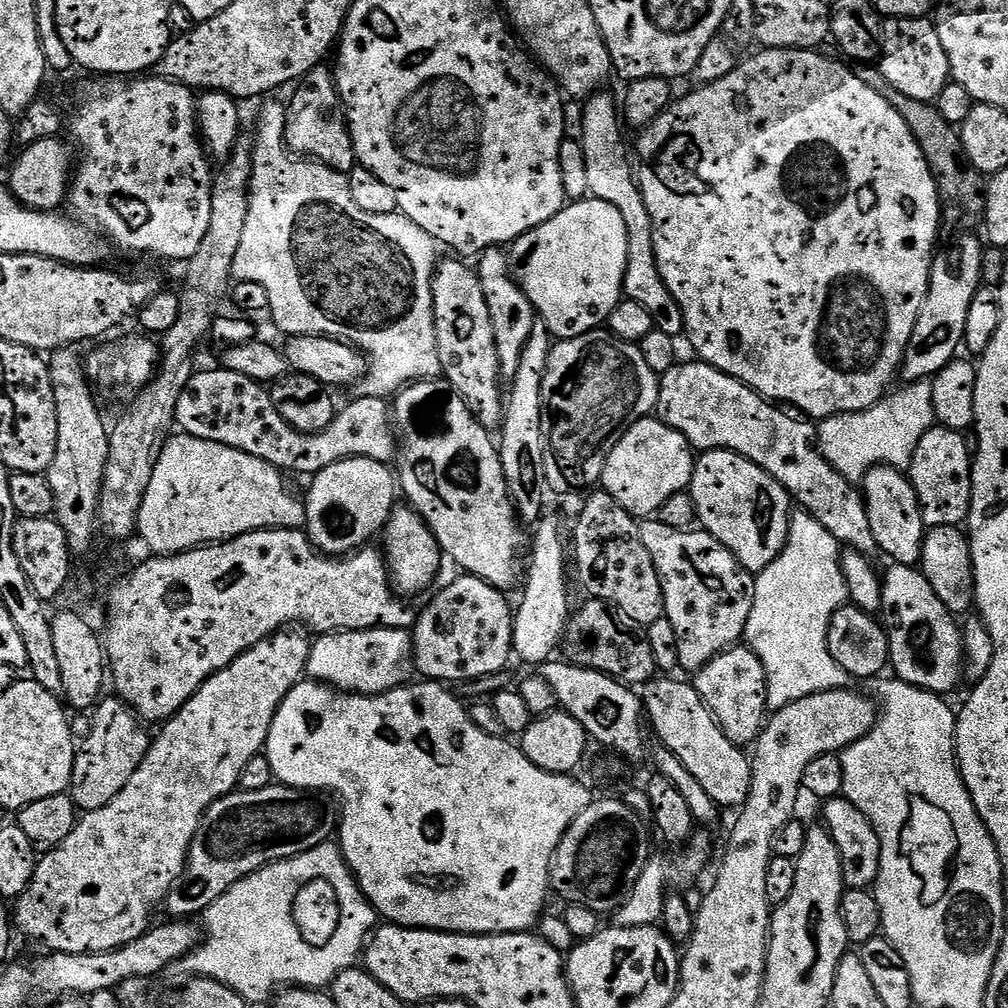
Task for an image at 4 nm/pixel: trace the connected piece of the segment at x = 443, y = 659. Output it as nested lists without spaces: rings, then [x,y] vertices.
[[[467,574],[457,575],[457,580],[452,580],[428,605],[423,609],[419,609],[418,615],[416,617],[416,623],[411,629],[412,634],[412,659],[414,661],[414,668],[417,673],[420,672],[425,681],[428,682],[449,682],[448,680],[469,680],[469,682],[475,682],[481,680],[484,676],[498,676],[505,671],[504,667],[508,664],[508,659],[513,659],[514,653],[512,650],[512,622],[514,619],[514,608],[510,603],[508,605],[508,600],[503,591],[494,586],[490,586],[482,578],[477,576],[469,576]]]

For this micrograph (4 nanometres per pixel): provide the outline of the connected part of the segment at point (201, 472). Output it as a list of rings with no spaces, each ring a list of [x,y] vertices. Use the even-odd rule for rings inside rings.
[[[173,435],[162,450],[162,458],[158,458],[158,466],[154,466],[154,478],[150,478],[142,510],[136,519],[136,532],[148,543],[149,553],[173,556],[175,552],[187,552],[189,548],[233,540],[247,532],[262,532],[270,528],[303,529],[306,524],[305,501],[288,496],[283,479],[280,469],[242,450],[193,436]]]

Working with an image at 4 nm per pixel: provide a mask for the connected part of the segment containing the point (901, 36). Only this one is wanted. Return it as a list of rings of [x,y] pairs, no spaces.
[[[897,16],[883,21],[880,33],[880,54],[878,65],[884,80],[892,92],[901,92],[906,98],[918,98],[918,102],[935,102],[938,94],[950,83],[946,50],[942,50],[942,41],[931,19],[922,16]]]

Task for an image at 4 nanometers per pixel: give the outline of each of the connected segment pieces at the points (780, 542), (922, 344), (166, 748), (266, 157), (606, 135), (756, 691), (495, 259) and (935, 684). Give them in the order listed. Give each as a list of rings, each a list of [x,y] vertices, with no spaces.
[[[706,452],[694,466],[690,491],[699,527],[722,542],[746,571],[759,574],[782,554],[794,504],[787,490],[766,470],[736,452]]]
[[[964,234],[957,244],[948,249],[937,251],[932,262],[932,273],[928,279],[928,293],[922,302],[922,310],[918,314],[918,322],[914,326],[912,341],[904,355],[902,365],[903,379],[908,382],[928,380],[937,376],[952,360],[957,359],[964,343],[966,316],[970,314],[970,302],[974,302],[974,294],[982,287],[982,258],[986,248],[983,243]]]
[[[281,630],[276,635],[267,636],[262,642],[258,642],[258,646],[244,652],[237,660],[230,662],[230,666],[226,666],[218,674],[214,674],[208,679],[184,703],[179,712],[161,727],[164,729],[157,736],[155,733],[154,739],[148,745],[146,758],[142,758],[142,766],[138,766],[138,770],[134,770],[134,778],[130,778],[130,782],[126,782],[126,786],[122,786],[122,790],[118,790],[116,797],[106,806],[102,806],[102,810],[83,813],[77,819],[74,830],[70,830],[70,834],[66,834],[63,842],[56,848],[47,849],[37,859],[34,878],[30,882],[30,886],[14,900],[14,924],[19,935],[21,932],[22,935],[29,936],[30,939],[37,940],[40,944],[45,944],[48,947],[45,949],[49,953],[61,952],[67,956],[73,956],[74,954],[90,954],[91,952],[113,952],[116,948],[134,942],[134,938],[142,938],[142,934],[146,934],[149,928],[153,927],[152,911],[155,910],[156,904],[163,905],[167,901],[168,892],[184,875],[184,867],[188,864],[188,851],[192,845],[194,834],[200,825],[200,819],[207,814],[208,807],[214,801],[227,796],[239,785],[240,771],[245,768],[246,762],[250,762],[250,758],[261,755],[265,751],[268,742],[268,731],[274,722],[274,714],[280,708],[286,694],[290,694],[294,685],[299,684],[302,677],[307,673],[312,646],[309,637],[306,638],[303,634],[305,635],[300,630]]]
[[[264,104],[257,118],[256,136],[252,145],[252,182],[248,185],[248,213],[246,230],[242,234],[242,243],[238,245],[238,254],[234,254],[233,277],[237,281],[249,280],[258,282],[266,290],[268,312],[272,320],[287,334],[307,334],[309,336],[331,336],[345,341],[354,348],[359,348],[368,358],[368,375],[360,381],[358,392],[361,396],[395,397],[401,388],[416,383],[417,380],[430,380],[441,375],[436,341],[436,323],[434,322],[434,298],[432,297],[432,275],[436,273],[438,263],[438,245],[436,240],[422,226],[418,226],[409,216],[399,211],[394,214],[366,214],[358,210],[354,198],[350,198],[348,178],[345,173],[335,172],[315,160],[294,158],[284,142],[284,123],[286,108],[281,104]]]
[[[602,92],[595,93],[594,95],[590,96],[587,99],[587,102],[585,103],[585,106],[583,107],[584,114],[583,114],[583,132],[582,136],[580,138],[580,145],[583,148],[583,154],[585,157],[585,165],[586,165],[586,175],[588,176],[588,193],[589,195],[595,199],[600,201],[608,201],[612,206],[615,207],[616,210],[622,215],[622,220],[624,221],[626,225],[626,232],[627,232],[627,266],[626,266],[626,274],[624,275],[624,296],[627,299],[630,299],[634,302],[638,302],[640,306],[645,306],[646,310],[650,313],[650,318],[654,319],[655,322],[655,328],[658,328],[661,330],[662,333],[668,334],[671,337],[681,337],[685,331],[684,331],[684,319],[682,318],[682,310],[681,307],[678,306],[676,301],[674,301],[673,295],[670,294],[668,287],[666,286],[665,282],[662,280],[662,276],[660,274],[660,271],[658,270],[658,264],[657,264],[657,258],[654,254],[654,236],[653,236],[653,223],[650,221],[650,214],[649,210],[646,209],[645,200],[641,196],[639,185],[636,181],[636,176],[632,167],[632,170],[628,164],[628,152],[630,156],[630,150],[628,147],[628,150],[626,148],[626,144],[624,142],[624,138],[620,132],[620,128],[622,129],[622,124],[620,121],[620,114],[618,111],[618,106],[616,103],[616,106],[613,102],[613,100],[606,94],[602,94]]]
[[[747,646],[726,649],[710,662],[706,662],[701,672],[695,673],[694,687],[730,743],[743,749],[755,745],[770,712],[768,679],[758,654],[754,654]]]
[[[499,247],[487,248],[479,257],[478,275],[482,282],[482,298],[486,298],[486,310],[490,310],[490,318],[494,326],[494,342],[498,346],[500,359],[500,375],[510,378],[518,370],[518,360],[522,358],[522,350],[526,350],[526,338],[530,338],[530,330],[538,323],[536,309],[532,307],[530,298],[516,285],[512,271],[508,269],[507,251]]]
[[[893,563],[892,569],[882,576],[882,620],[888,633],[888,654],[890,668],[895,679],[906,682],[915,688],[937,694],[949,694],[959,686],[965,675],[964,638],[957,617],[946,606],[942,606],[942,598],[934,594],[930,582],[926,582],[919,567],[910,564]]]

